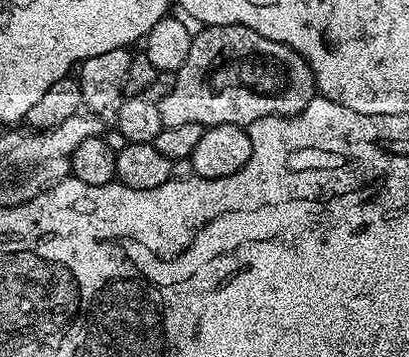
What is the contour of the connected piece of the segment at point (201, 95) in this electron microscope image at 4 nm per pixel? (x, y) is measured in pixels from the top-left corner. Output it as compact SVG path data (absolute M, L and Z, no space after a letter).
M213 24L200 27L194 33L189 46L189 55L175 73L173 90L161 98L161 122L164 128L169 126L185 126L189 122L197 122L204 126L213 124L238 124L246 126L261 118L270 116L295 116L317 95L315 75L297 50L285 46L281 42L273 42L257 30L249 30L240 24Z

